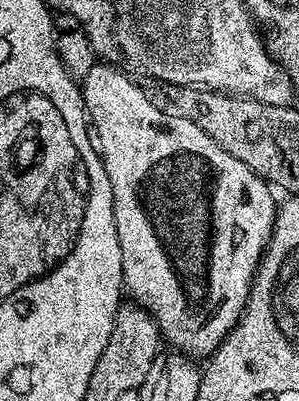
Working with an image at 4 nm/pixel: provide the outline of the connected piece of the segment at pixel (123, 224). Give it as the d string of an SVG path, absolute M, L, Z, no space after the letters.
M94 64L91 72L80 83L81 97L85 99L88 121L91 123L92 133L95 135L96 145L99 147L101 163L105 166L107 180L111 180L111 196L113 197L113 211L115 212L115 232L119 232L119 252L123 252L123 272L121 281L136 305L142 306L152 314L157 326L161 330L162 339L169 342L174 351L188 354L194 360L208 359L217 351L223 339L237 327L237 321L245 313L245 305L249 299L249 290L253 287L253 275L257 266L269 247L273 235L273 225L277 219L279 209L278 199L273 199L270 183L261 175L256 174L243 160L235 160L231 152L219 148L203 128L191 124L191 120L180 118L175 112L164 114L123 71L117 70L113 64Z

